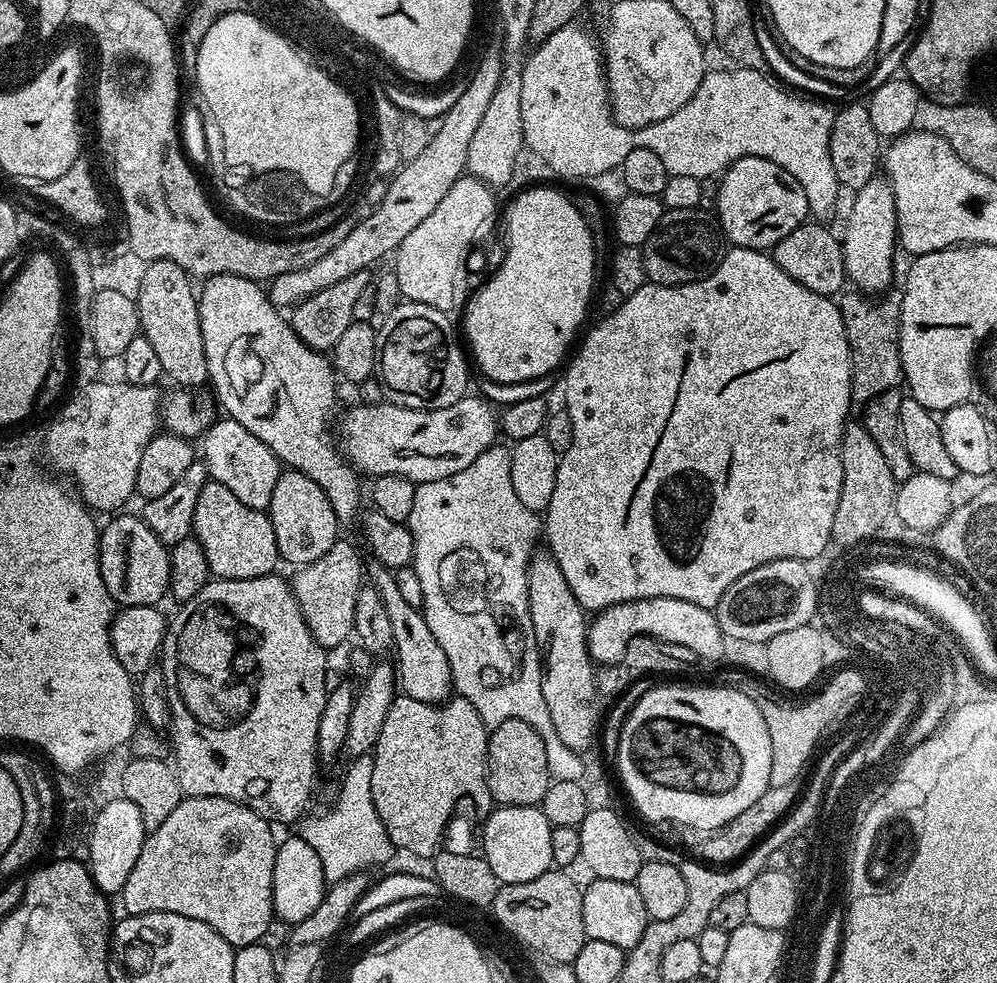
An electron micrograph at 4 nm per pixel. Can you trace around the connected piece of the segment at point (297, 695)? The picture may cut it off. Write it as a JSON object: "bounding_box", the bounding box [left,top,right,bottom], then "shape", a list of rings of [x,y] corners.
{"bounding_box":[158,574,330,825],"shape":[[[280,574],[270,576],[259,576],[258,578],[242,578],[241,580],[218,580],[209,579],[206,586],[202,586],[202,590],[198,590],[198,594],[194,594],[192,600],[183,601],[179,605],[180,608],[166,624],[164,633],[164,645],[160,647],[160,655],[158,657],[158,666],[164,675],[164,693],[168,699],[168,723],[166,725],[166,733],[172,739],[172,756],[174,761],[174,771],[178,782],[180,783],[180,791],[184,796],[217,796],[218,798],[230,798],[234,802],[238,802],[242,806],[246,806],[250,810],[254,810],[254,814],[258,814],[262,819],[271,822],[273,825],[291,824],[295,825],[309,810],[308,803],[312,800],[312,787],[316,784],[316,764],[318,765],[318,753],[316,750],[316,742],[318,740],[318,718],[322,718],[322,706],[326,706],[326,698],[330,691],[328,684],[328,660],[326,657],[326,649],[324,649],[316,639],[310,634],[310,630],[306,626],[306,622],[302,618],[302,610],[298,606],[298,602],[292,596],[292,585],[287,579],[284,580]]]}

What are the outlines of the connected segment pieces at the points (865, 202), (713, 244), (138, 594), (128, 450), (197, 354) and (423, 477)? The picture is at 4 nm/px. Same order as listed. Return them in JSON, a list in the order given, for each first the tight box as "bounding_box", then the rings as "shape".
[{"bounding_box":[842,178,898,294],"shape":[[[873,178],[866,186],[855,189],[853,196],[856,197],[848,212],[848,225],[842,234],[845,274],[861,293],[880,294],[892,284],[892,263],[898,253],[894,194],[887,179]]]},{"bounding_box":[642,207,726,286],"shape":[[[703,207],[691,208],[690,210],[668,210],[664,217],[658,222],[654,234],[642,246],[644,253],[644,269],[648,280],[654,284],[665,284],[666,286],[678,286],[705,280],[713,270],[722,262],[726,251],[724,231],[711,211],[704,212]]]},{"bounding_box":[98,515,169,608],"shape":[[[113,515],[113,520],[105,528],[103,525],[98,532],[102,582],[117,605],[125,608],[159,605],[159,600],[169,595],[169,545],[163,544],[139,515],[122,515]]]},{"bounding_box":[44,381,160,513],"shape":[[[127,381],[120,383],[95,382],[83,389],[80,400],[80,413],[68,416],[48,428],[44,436],[44,456],[60,472],[68,472],[76,483],[75,491],[93,513],[116,512],[128,498],[135,493],[138,465],[142,452],[155,436],[159,423],[160,392],[155,385],[138,386]]]},{"bounding_box":[135,260,208,388],"shape":[[[153,260],[146,263],[141,289],[135,298],[142,335],[150,342],[150,346],[154,346],[154,351],[162,362],[164,376],[181,388],[208,384],[198,292],[195,287],[192,289],[192,284],[193,277],[182,270],[182,266],[169,260]]]},{"bounding_box":[340,394,498,484],"shape":[[[466,394],[458,402],[450,406],[442,406],[434,410],[414,410],[403,408],[397,404],[366,404],[357,403],[357,408],[352,408],[344,416],[340,424],[340,432],[348,443],[346,459],[357,473],[368,478],[377,476],[405,476],[416,484],[438,482],[438,478],[450,478],[450,474],[458,474],[458,470],[466,470],[488,448],[497,443],[498,416],[489,401],[476,394]]]}]

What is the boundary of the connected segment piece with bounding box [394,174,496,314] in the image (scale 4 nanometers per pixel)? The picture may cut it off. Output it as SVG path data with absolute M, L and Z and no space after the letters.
M465 174L446 190L446 198L406 238L402 238L394 253L394 271L398 278L401 297L413 304L434 306L449 314L459 313L469 295L466 267L468 253L477 243L476 235L487 226L496 212L493 189L471 174Z

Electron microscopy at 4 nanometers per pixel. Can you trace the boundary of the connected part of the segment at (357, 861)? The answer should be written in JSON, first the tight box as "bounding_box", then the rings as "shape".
{"bounding_box":[296,753,396,883],"shape":[[[371,753],[353,757],[342,778],[336,802],[324,815],[303,817],[296,826],[297,835],[315,849],[322,862],[325,881],[334,883],[350,874],[368,870],[370,866],[386,863],[396,849],[390,842],[381,818],[374,807],[371,775],[374,774]]]}

